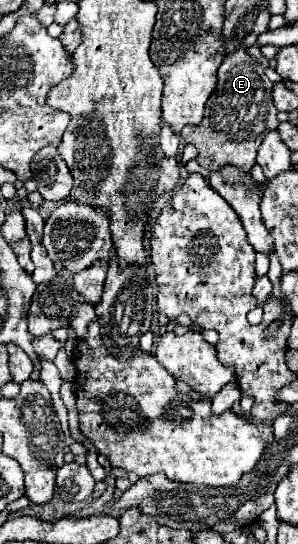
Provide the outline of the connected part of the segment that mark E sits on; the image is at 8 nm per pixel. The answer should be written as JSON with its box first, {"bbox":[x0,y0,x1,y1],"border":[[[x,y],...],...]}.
{"bbox":[181,48,277,172],"border":[[[237,48],[225,56],[219,68],[219,82],[211,100],[205,106],[205,116],[197,126],[185,126],[181,136],[185,142],[195,144],[199,150],[199,164],[207,170],[217,172],[225,164],[241,168],[241,172],[251,172],[255,166],[255,156],[261,140],[273,130],[277,130],[277,108],[271,98],[273,82],[265,76],[263,66],[249,56],[245,48]]]}

